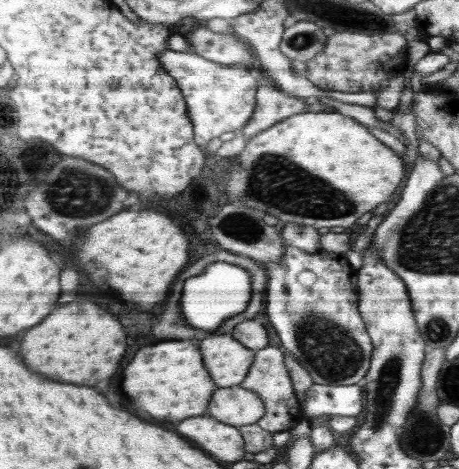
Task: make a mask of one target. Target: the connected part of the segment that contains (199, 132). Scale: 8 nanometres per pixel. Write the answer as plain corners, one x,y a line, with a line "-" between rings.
166,51
159,56
161,67
175,78
185,97
187,112
194,128
194,140
205,146
223,132
239,131
253,116
256,106
257,80
243,64
225,66
187,52

